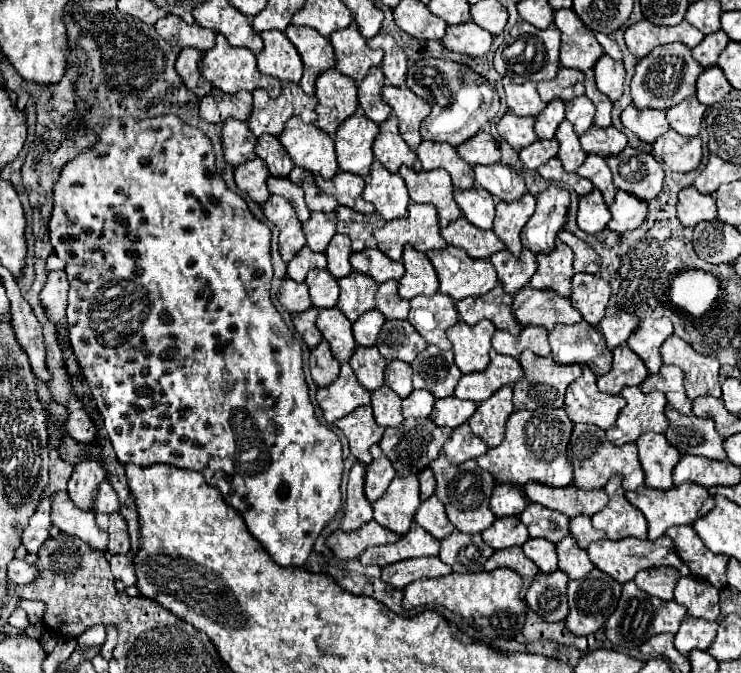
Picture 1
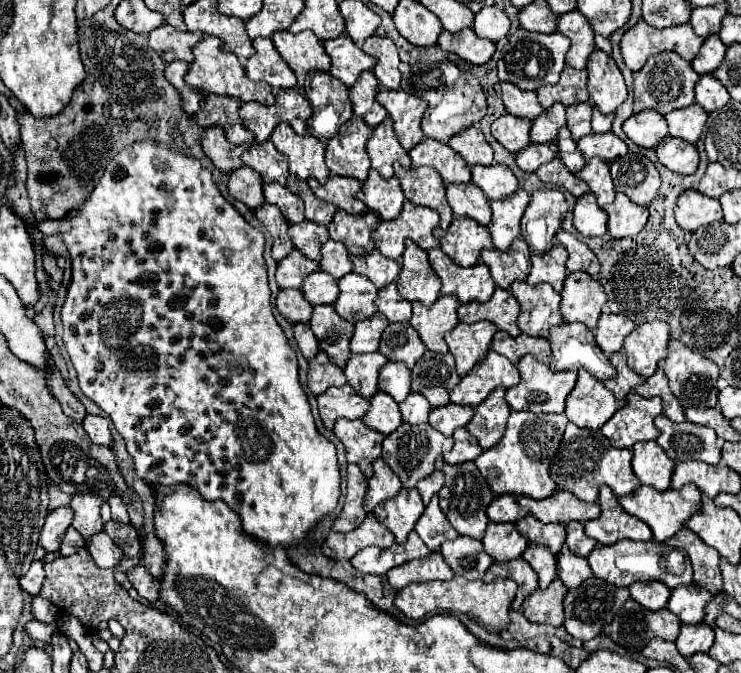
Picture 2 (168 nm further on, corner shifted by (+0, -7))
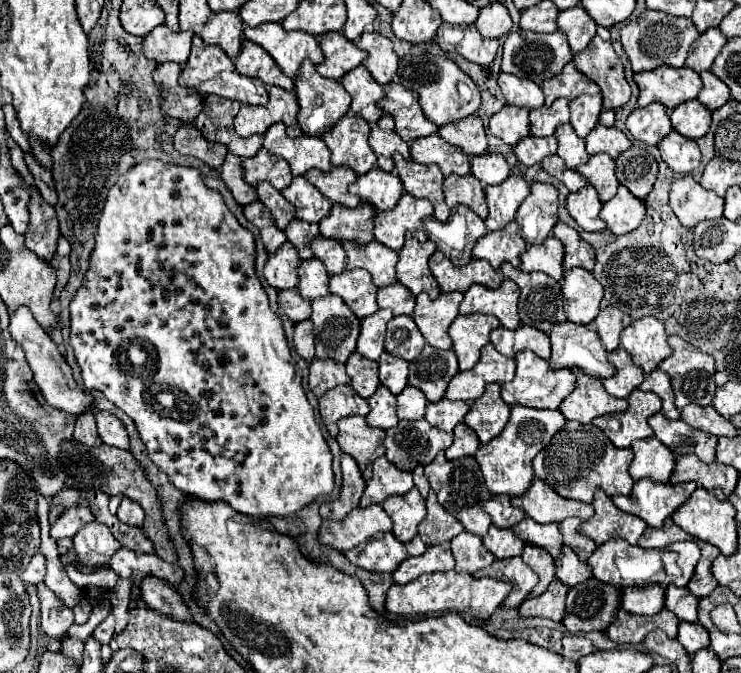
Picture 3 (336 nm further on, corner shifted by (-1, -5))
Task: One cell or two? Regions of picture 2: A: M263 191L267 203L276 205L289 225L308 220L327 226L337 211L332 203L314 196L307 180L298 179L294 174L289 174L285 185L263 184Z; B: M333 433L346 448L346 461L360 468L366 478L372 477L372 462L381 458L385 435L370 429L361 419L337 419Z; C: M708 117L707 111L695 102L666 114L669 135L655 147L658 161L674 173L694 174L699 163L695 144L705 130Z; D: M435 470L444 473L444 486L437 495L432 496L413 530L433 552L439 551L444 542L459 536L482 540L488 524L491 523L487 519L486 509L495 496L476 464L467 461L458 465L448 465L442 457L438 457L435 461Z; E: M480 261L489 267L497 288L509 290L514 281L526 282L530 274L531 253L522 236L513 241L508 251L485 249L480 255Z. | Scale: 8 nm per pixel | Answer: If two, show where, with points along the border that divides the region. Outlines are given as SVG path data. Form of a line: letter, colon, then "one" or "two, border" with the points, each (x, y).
A: two, border (284, 185), (295, 192), (301, 199), (304, 206), (305, 219)
B: one
C: two, border (669, 135), (682, 139), (694, 144)
D: two, border (438, 494), (438, 504), (443, 514), (459, 535)
E: one

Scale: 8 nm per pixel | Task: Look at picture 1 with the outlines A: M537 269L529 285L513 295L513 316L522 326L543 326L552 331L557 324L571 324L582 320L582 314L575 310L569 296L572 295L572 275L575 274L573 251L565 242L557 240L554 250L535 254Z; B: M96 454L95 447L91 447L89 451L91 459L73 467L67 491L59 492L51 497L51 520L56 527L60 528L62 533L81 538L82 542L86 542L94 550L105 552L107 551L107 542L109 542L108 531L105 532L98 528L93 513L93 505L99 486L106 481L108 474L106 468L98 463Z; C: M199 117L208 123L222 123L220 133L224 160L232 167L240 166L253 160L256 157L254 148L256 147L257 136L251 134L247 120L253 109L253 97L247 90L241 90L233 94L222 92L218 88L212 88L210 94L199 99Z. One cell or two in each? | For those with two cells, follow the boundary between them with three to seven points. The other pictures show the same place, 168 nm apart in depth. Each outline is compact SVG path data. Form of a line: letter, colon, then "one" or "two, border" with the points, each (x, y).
A: two, border (528, 285), (534, 288), (552, 290), (568, 298)
B: two, border (67, 491), (67, 496), (75, 505), (92, 513)
C: two, border (246, 122), (228, 117), (222, 123)

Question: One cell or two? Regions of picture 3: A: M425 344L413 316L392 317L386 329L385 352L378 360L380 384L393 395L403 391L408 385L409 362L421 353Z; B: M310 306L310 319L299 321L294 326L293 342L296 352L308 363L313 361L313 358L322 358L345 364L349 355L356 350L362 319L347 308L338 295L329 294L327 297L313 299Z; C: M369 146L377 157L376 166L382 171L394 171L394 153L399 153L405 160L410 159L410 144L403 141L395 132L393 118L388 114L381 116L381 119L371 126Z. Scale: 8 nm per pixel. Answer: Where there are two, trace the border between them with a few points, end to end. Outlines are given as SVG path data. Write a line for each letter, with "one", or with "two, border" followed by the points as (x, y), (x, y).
A: two, border (385, 351), (402, 357), (408, 362)
B: two, border (310, 319), (313, 338), (316, 357)
C: one

